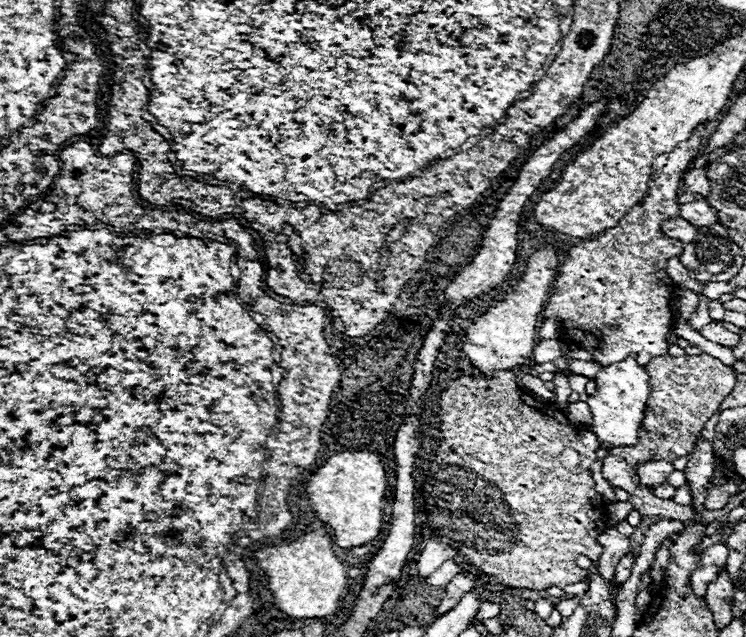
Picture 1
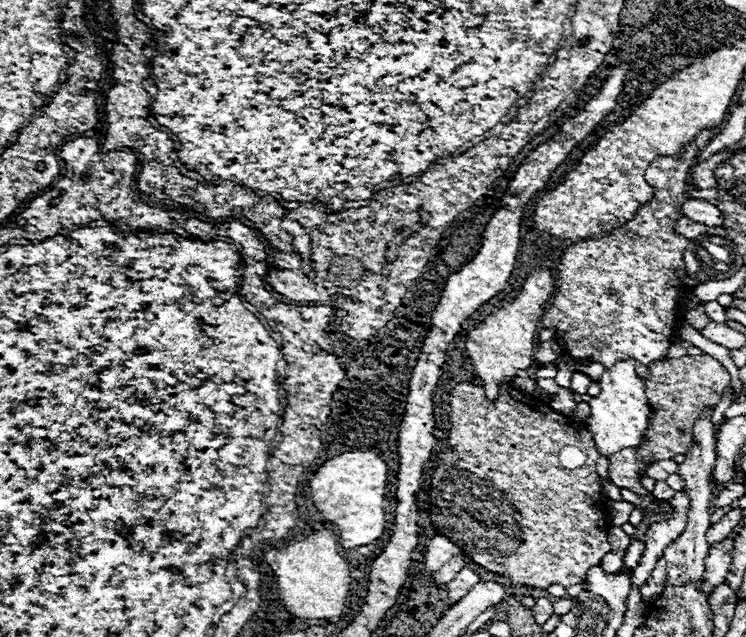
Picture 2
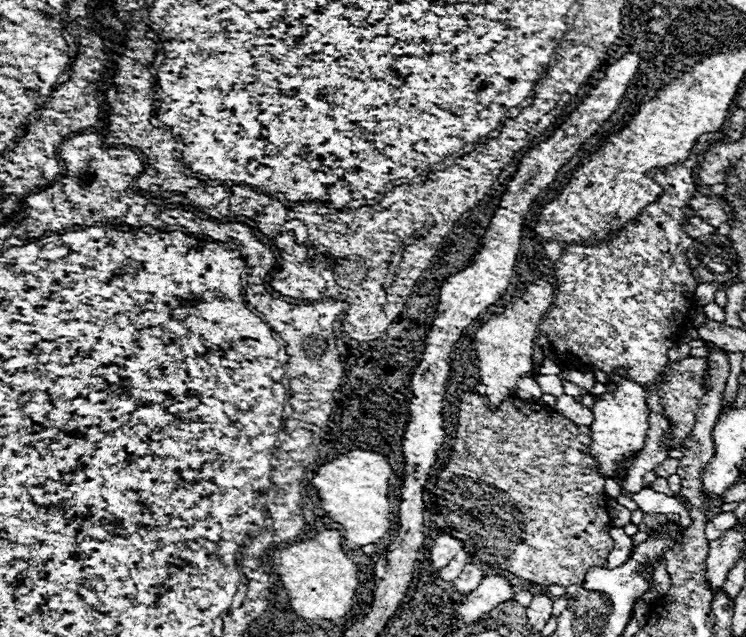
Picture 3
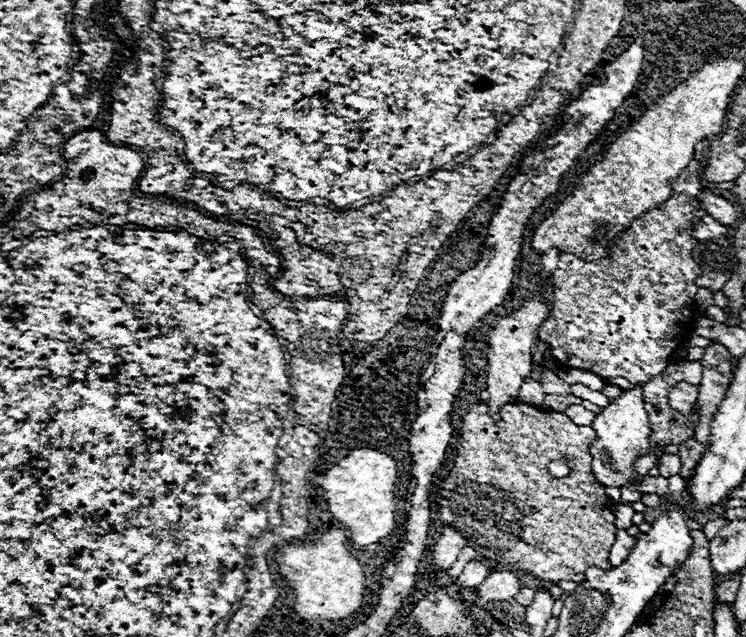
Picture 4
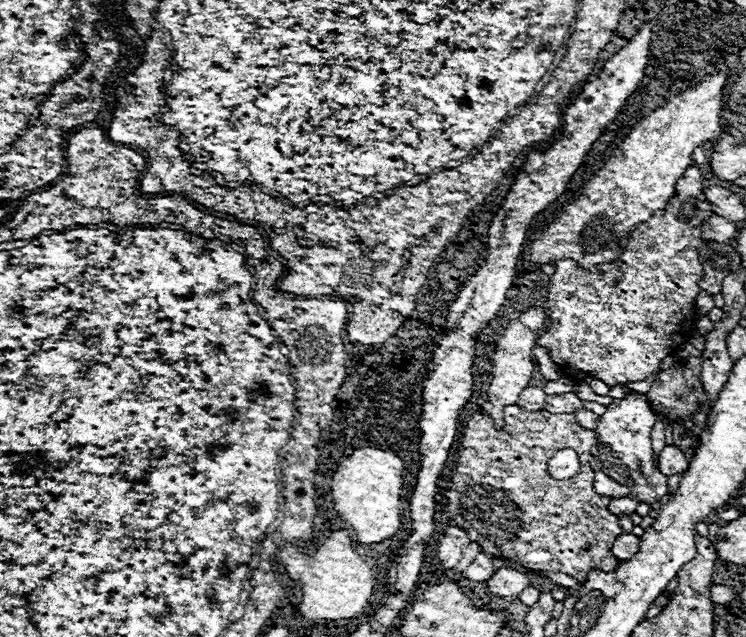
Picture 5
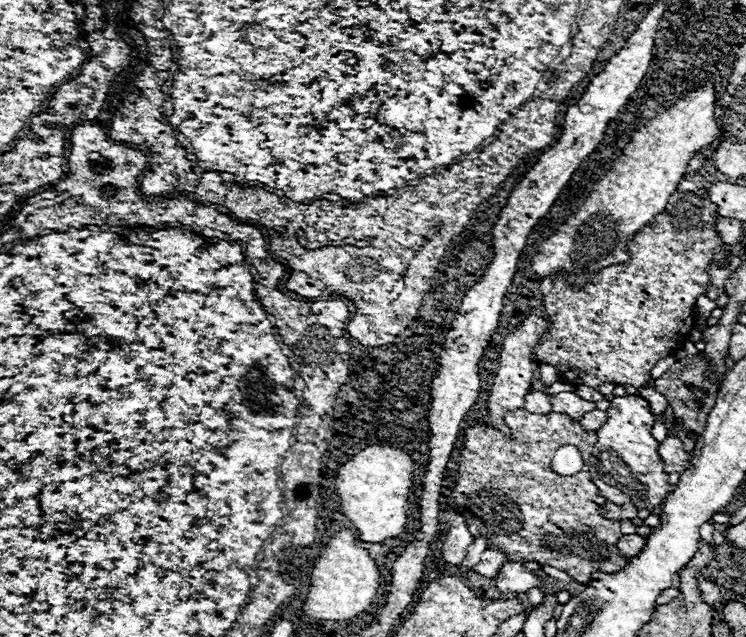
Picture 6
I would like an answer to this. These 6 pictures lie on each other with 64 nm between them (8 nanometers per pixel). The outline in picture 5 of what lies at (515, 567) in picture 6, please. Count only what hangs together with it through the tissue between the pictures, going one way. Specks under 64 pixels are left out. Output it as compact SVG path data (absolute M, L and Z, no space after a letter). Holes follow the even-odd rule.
M500 568L494 572L494 576L490 580L486 580L488 592L492 592L494 596L500 596L500 598L518 596L528 586L530 584L528 584L526 574L522 574L514 568Z

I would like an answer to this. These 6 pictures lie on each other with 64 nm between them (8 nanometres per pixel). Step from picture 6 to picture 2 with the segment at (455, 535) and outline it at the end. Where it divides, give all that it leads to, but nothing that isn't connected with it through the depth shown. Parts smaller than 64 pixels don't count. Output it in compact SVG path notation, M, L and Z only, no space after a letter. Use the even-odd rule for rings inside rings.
M432 538L430 544L424 550L424 570L426 572L436 572L444 562L448 562L452 556L456 556L460 548L452 544L448 538Z

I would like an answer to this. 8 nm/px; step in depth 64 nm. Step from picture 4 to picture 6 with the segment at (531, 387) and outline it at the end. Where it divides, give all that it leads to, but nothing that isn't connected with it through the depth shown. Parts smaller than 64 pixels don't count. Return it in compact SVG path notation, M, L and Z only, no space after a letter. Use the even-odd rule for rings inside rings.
M530 390L524 398L524 408L530 412L550 412L550 398L540 390Z

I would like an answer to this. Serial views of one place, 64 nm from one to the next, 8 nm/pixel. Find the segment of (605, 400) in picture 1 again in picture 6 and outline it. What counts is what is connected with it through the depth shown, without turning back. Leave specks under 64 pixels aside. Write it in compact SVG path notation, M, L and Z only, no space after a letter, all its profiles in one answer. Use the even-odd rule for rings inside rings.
M616 396L606 410L606 424L596 432L598 442L594 446L594 456L600 460L602 468L592 472L592 482L600 490L600 494L616 504L632 502L636 508L656 508L666 500L672 486L668 482L668 474L664 472L664 464L658 456L658 442L652 436L654 414L650 404L642 396Z

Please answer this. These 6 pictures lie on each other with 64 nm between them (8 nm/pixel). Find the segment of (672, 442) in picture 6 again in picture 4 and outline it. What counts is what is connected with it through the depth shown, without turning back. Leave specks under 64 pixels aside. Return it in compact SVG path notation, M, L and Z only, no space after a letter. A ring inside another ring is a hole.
M662 454L662 460L658 464L658 470L660 470L660 476L664 478L670 478L674 474L680 474L680 456L674 456L674 454Z

